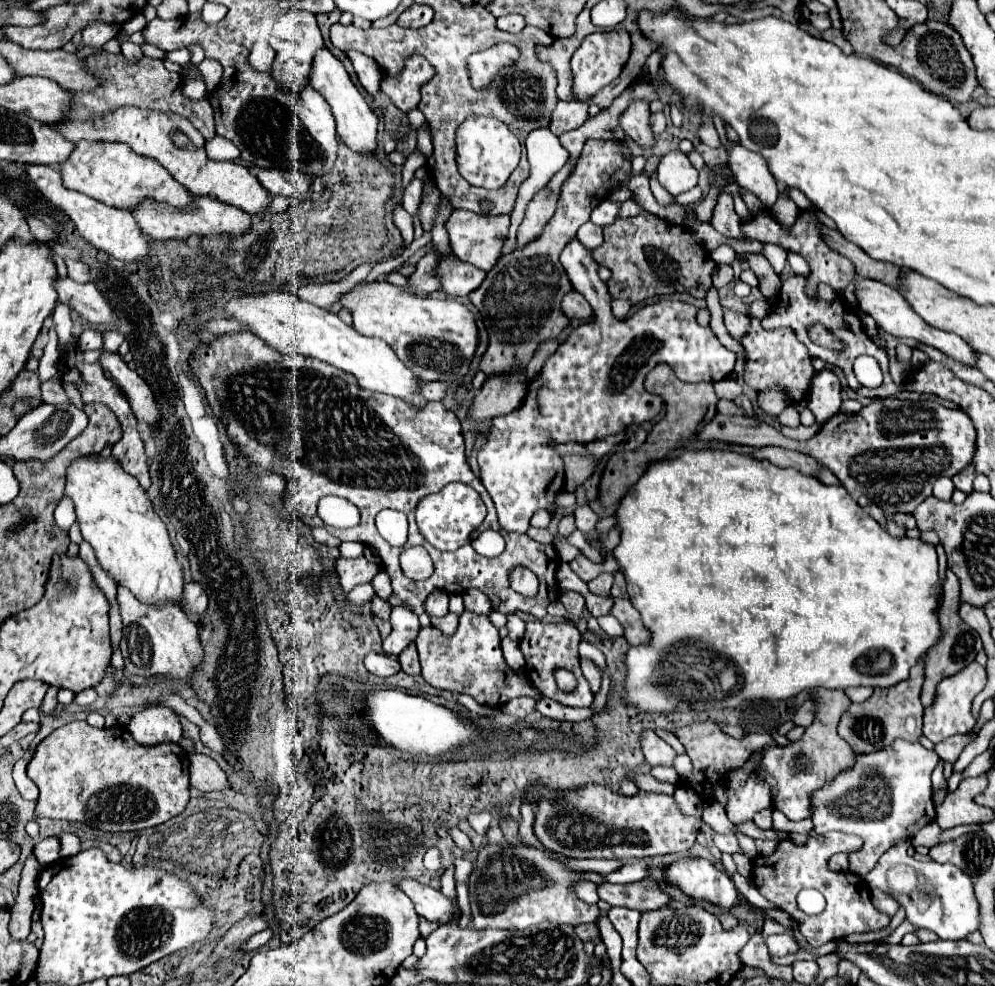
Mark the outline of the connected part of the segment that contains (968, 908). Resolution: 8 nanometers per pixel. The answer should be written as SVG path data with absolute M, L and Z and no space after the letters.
M935 861L929 863L917 863L923 873L923 893L903 893L897 895L895 899L899 905L905 907L907 919L917 925L925 927L933 933L939 935L939 939L967 939L971 933L979 931L979 901L973 891L973 881L967 873L963 873L955 865L941 865Z

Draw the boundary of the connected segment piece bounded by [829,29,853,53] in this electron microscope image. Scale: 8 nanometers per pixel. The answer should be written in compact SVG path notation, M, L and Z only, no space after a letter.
M829 29L829 41L831 41L831 43L835 43L835 45L837 45L841 51L845 51L845 53L853 53L853 49L851 49L849 41L843 37L843 33L841 33L841 31Z

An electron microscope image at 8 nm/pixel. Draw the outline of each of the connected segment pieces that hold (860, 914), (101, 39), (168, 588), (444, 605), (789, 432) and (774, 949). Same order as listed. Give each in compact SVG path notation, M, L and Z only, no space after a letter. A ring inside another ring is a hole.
M825 833L823 835L823 841L819 841L817 837L811 837L807 845L795 845L793 841L785 839L777 845L777 851L769 857L757 857L753 863L753 883L757 885L759 893L763 897L767 897L771 903L775 903L779 909L787 911L791 917L795 917L799 921L799 933L805 937L805 941L811 945L811 947L819 947L823 943L829 943L833 939L839 939L839 937L847 937L851 933L867 933L867 931L879 931L879 929L885 929L889 923L891 923L891 917L885 915L885 913L879 913L873 903L871 903L871 897L869 897L869 889L867 889L867 883L865 879L861 879L859 875L855 873L835 873L829 869L829 859L833 853L837 851L831 851L831 841L837 841L837 833ZM805 887L813 887L813 889L819 889L823 893L823 897L827 899L827 909L821 913L821 915L805 915L803 911L797 909L797 893Z
M93 21L83 27L83 45L85 47L103 47L109 39L113 39L119 33L121 25L107 25L101 21Z
M99 455L75 461L67 469L65 497L69 497L75 503L75 513L81 525L83 539L93 545L99 565L117 585L123 585L125 589L135 593L135 597L139 597L139 601L145 605L183 605L183 567L177 561L167 525L155 513L145 489L129 473L125 473L125 469L119 463L111 461L111 457L99 459Z
M433 591L429 597L427 597L427 603L425 603L425 611L427 615L437 615L437 617L443 617L449 613L449 593L447 591Z
M815 423L813 427L803 427L803 425L799 425L799 427L795 427L795 429L789 429L789 427L783 427L783 429L781 429L781 433L783 433L785 437L791 437L791 439L809 439L809 437L813 437L817 431L819 431L819 425L817 425L817 423Z
M771 935L765 939L765 943L769 947L769 953L779 955L779 957L783 957L787 953L795 953L799 949L797 943L789 935Z

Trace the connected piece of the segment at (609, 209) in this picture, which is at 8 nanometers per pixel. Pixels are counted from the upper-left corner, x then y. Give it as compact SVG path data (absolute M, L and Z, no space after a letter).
M603 201L599 207L593 209L593 213L591 213L591 221L593 221L595 225L611 225L611 223L617 219L619 209L621 209L619 203Z

